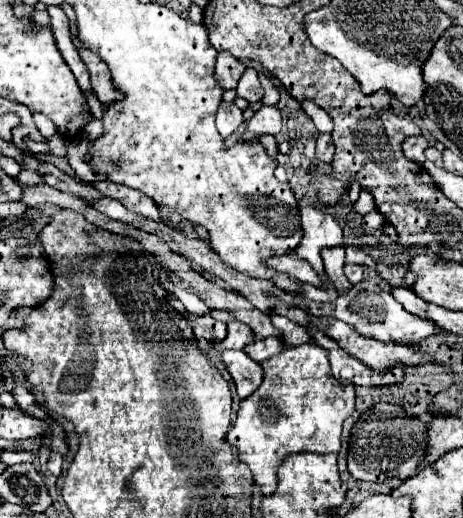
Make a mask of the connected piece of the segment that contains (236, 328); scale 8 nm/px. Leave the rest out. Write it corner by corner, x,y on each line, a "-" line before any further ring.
239,320
227,322
227,338
215,344
215,350
243,350
247,344
251,344
253,332
247,324
241,324

